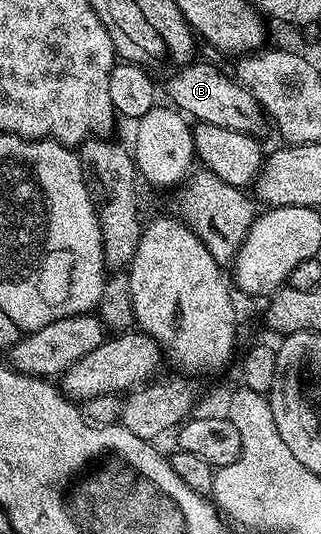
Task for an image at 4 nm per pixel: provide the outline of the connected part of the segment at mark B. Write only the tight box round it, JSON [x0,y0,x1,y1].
[168,62,266,137]

